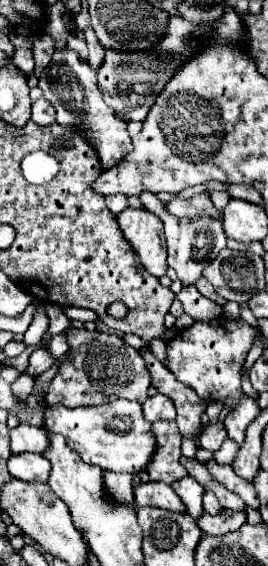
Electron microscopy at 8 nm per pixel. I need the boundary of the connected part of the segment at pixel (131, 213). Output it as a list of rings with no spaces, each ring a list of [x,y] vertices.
[[[127,207],[117,215],[117,223],[141,259],[147,273],[163,277],[167,271],[167,243],[163,241],[163,223],[147,209]]]

